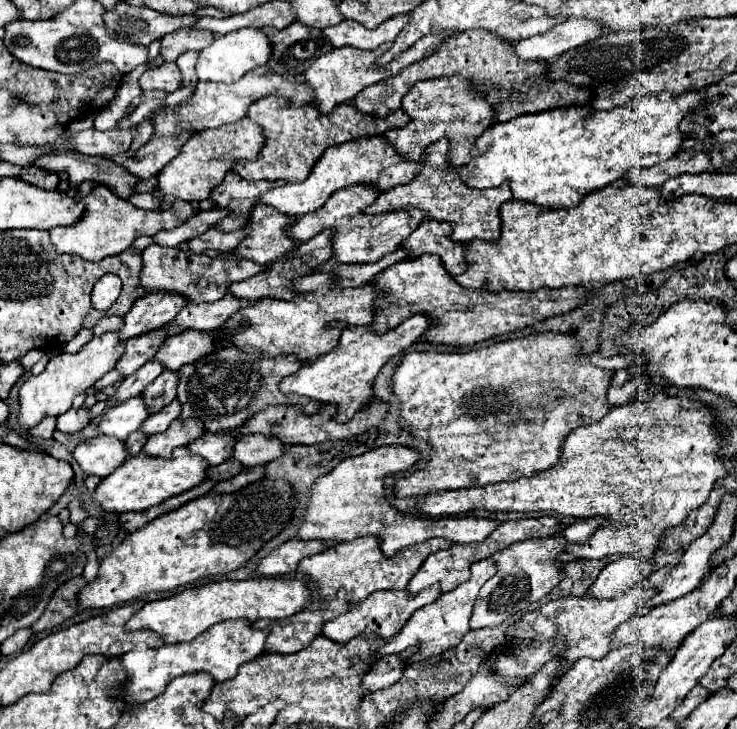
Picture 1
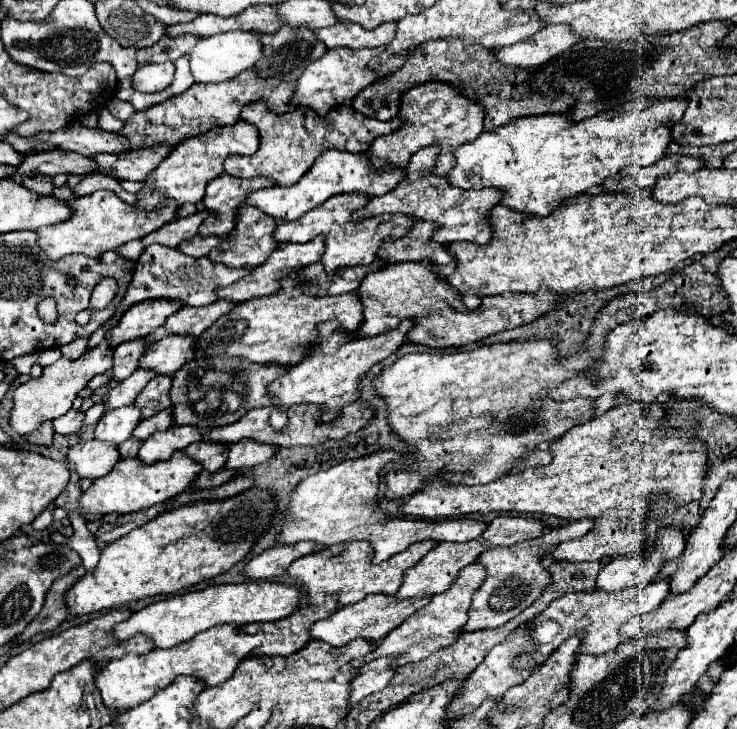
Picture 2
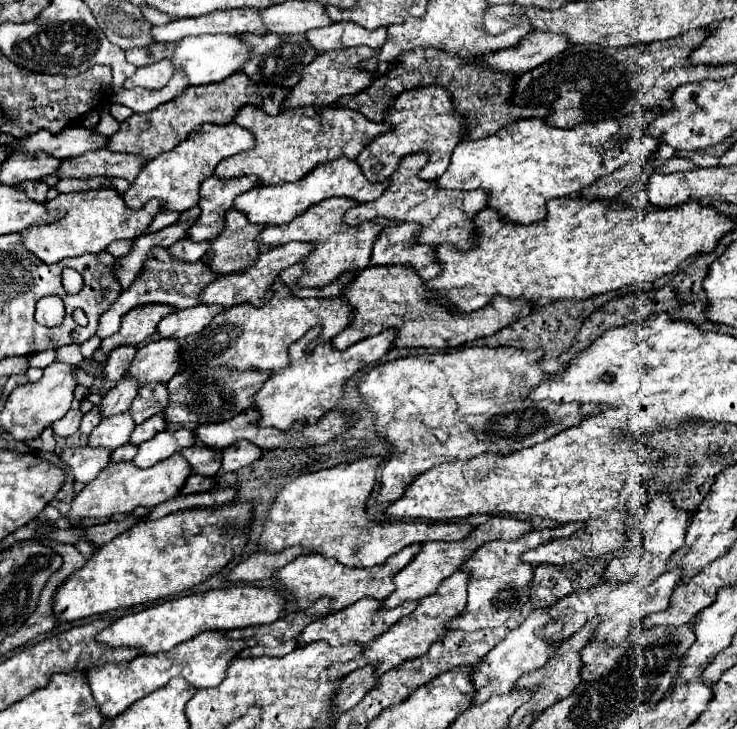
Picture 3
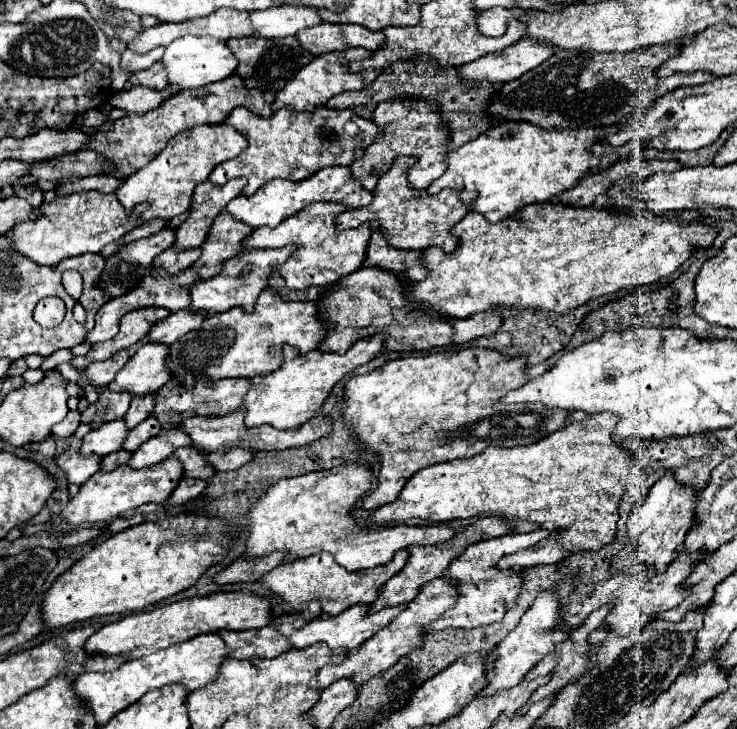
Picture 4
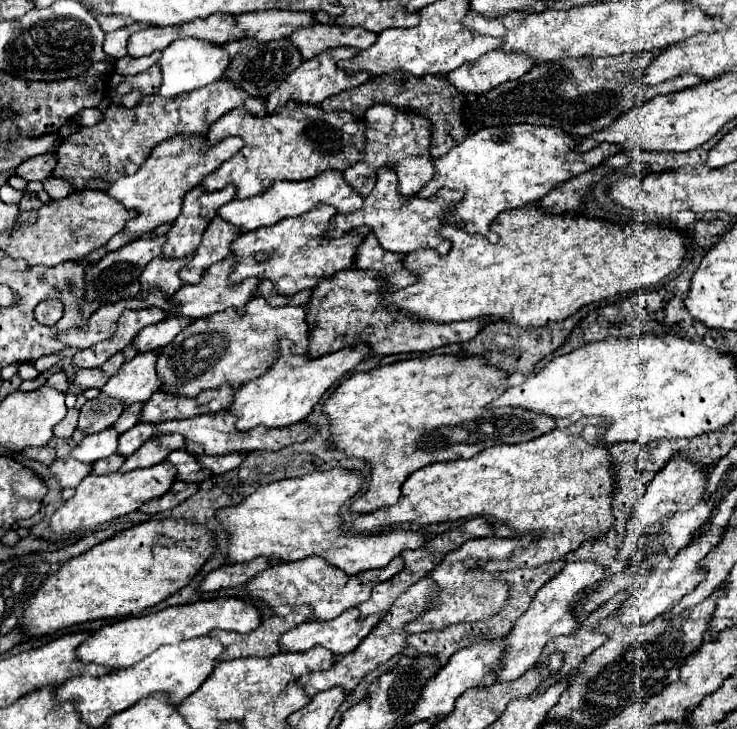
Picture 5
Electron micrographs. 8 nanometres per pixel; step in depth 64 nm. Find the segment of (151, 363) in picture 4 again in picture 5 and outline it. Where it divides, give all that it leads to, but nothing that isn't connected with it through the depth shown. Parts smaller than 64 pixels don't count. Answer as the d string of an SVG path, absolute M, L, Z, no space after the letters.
M138 352L132 360L122 364L122 368L104 384L102 392L120 398L126 406L146 402L162 384L156 374L158 356L160 352Z

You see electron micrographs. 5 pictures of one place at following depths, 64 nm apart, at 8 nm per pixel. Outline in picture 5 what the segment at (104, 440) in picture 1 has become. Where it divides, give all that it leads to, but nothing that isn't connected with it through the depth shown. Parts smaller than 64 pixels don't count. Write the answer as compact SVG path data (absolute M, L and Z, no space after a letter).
M72 456L58 458L50 468L52 468L54 476L58 478L58 482L62 484L62 488L66 488L66 486L78 486L92 472L92 464L78 462Z

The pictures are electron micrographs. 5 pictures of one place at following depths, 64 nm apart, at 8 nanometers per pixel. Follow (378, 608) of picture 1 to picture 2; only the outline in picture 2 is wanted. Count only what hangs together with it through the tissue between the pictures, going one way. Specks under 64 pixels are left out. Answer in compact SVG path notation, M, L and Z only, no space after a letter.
M368 594L364 600L352 604L352 606L344 606L338 612L334 612L330 618L320 620L312 626L312 638L316 640L324 640L332 646L344 646L354 638L366 638L366 640L382 640L384 636L388 636L394 628L398 628L410 614L414 614L418 608L426 606L430 602L428 596L422 598L404 598L398 600L396 596L386 596L386 594Z

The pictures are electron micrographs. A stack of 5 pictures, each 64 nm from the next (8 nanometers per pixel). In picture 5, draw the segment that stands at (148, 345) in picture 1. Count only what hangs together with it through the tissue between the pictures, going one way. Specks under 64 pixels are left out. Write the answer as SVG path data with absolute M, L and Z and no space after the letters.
M118 352L116 356L112 356L108 362L104 362L104 366L92 368L92 370L80 370L74 378L74 382L82 388L102 388L124 364L124 354Z

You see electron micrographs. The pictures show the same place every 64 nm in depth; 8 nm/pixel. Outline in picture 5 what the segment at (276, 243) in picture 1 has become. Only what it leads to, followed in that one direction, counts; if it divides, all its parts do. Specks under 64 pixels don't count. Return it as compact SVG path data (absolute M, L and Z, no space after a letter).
M216 216L210 222L210 226L206 228L200 246L194 252L194 258L180 270L180 280L186 284L200 282L202 276L206 274L206 270L214 262L230 256L230 246L240 234L242 234L240 228L228 224L226 220L220 220L220 216Z

